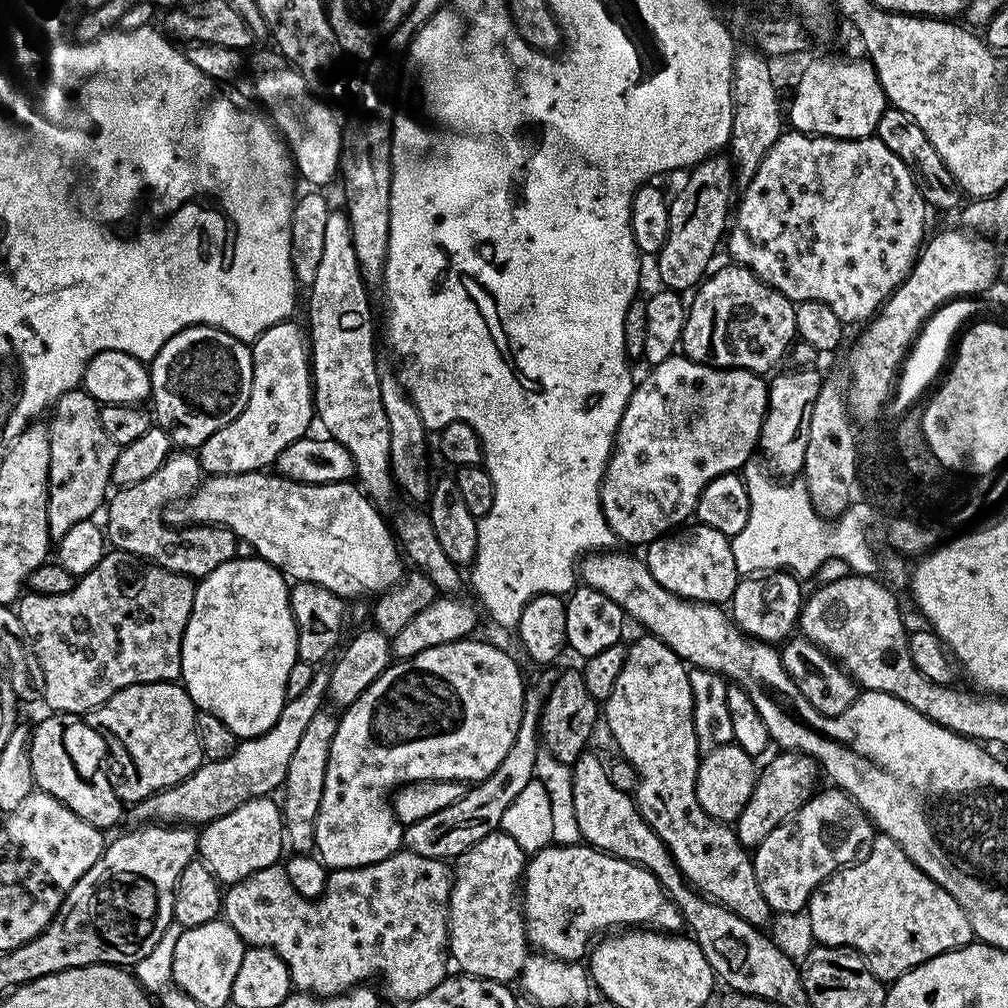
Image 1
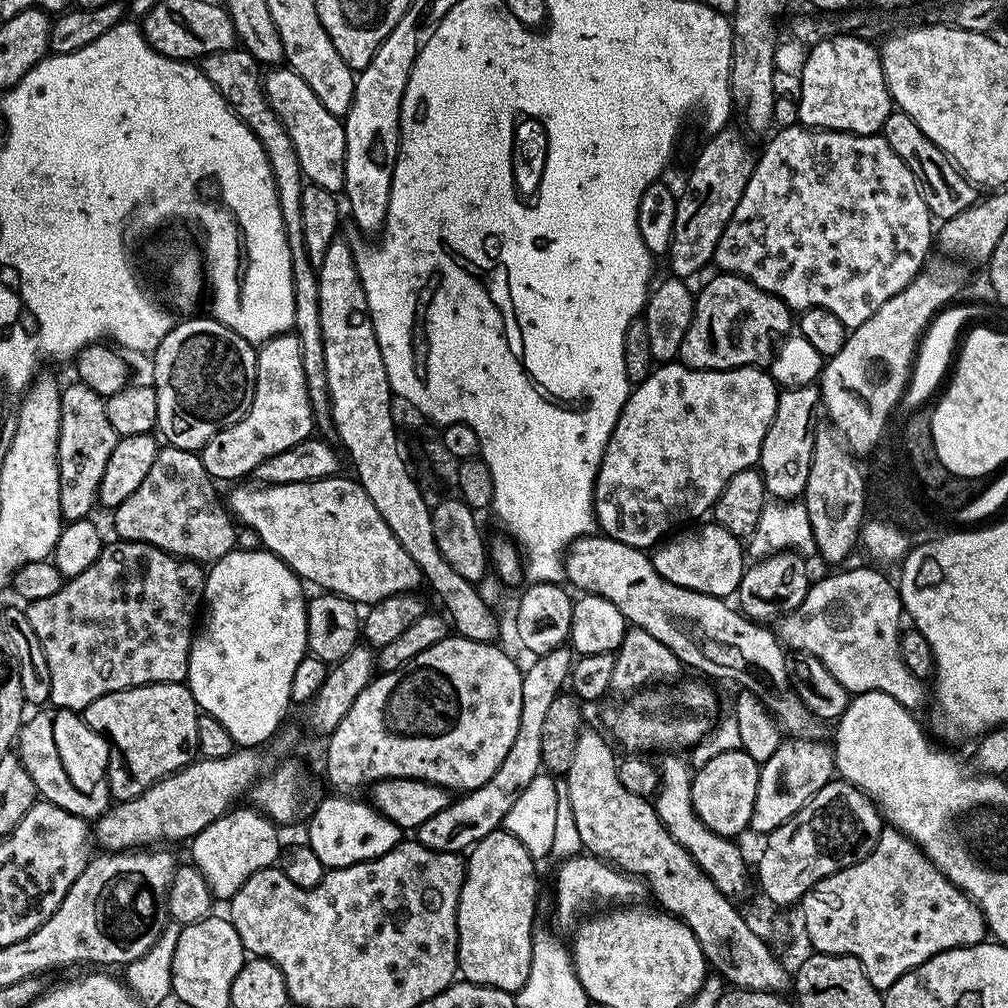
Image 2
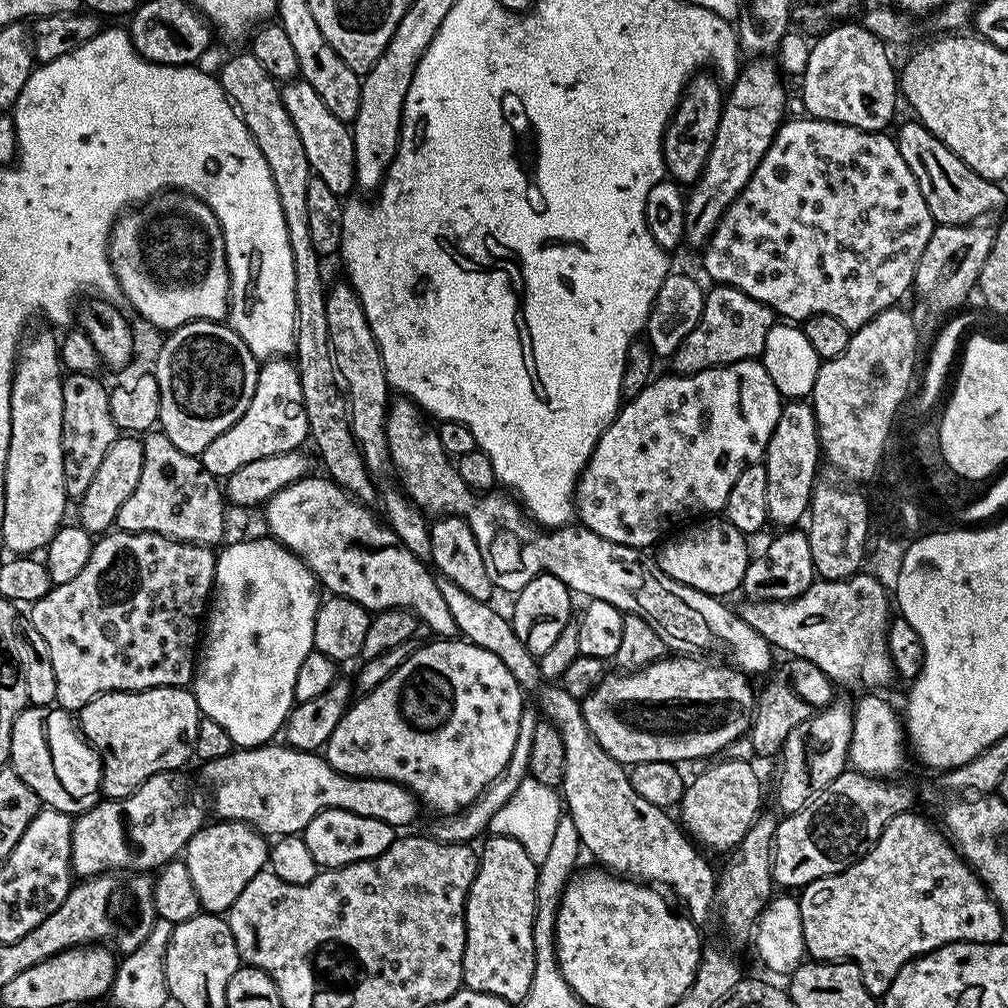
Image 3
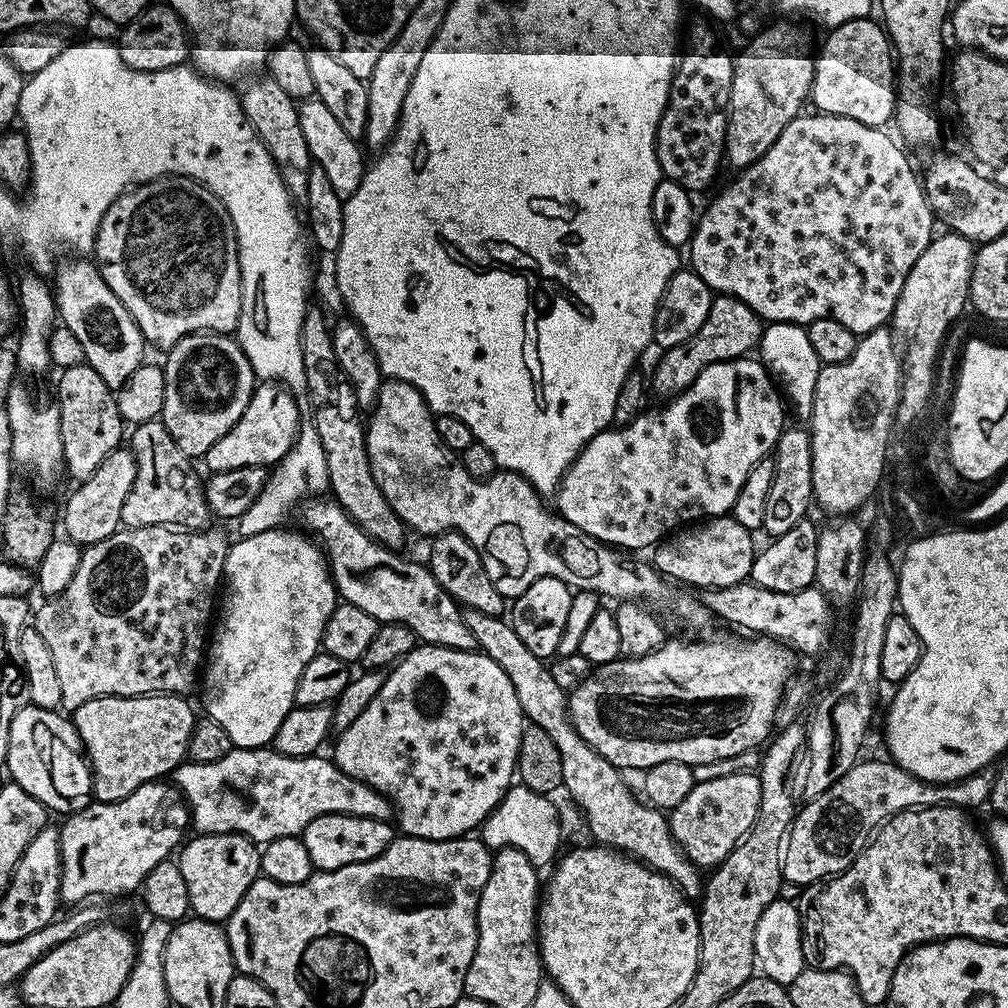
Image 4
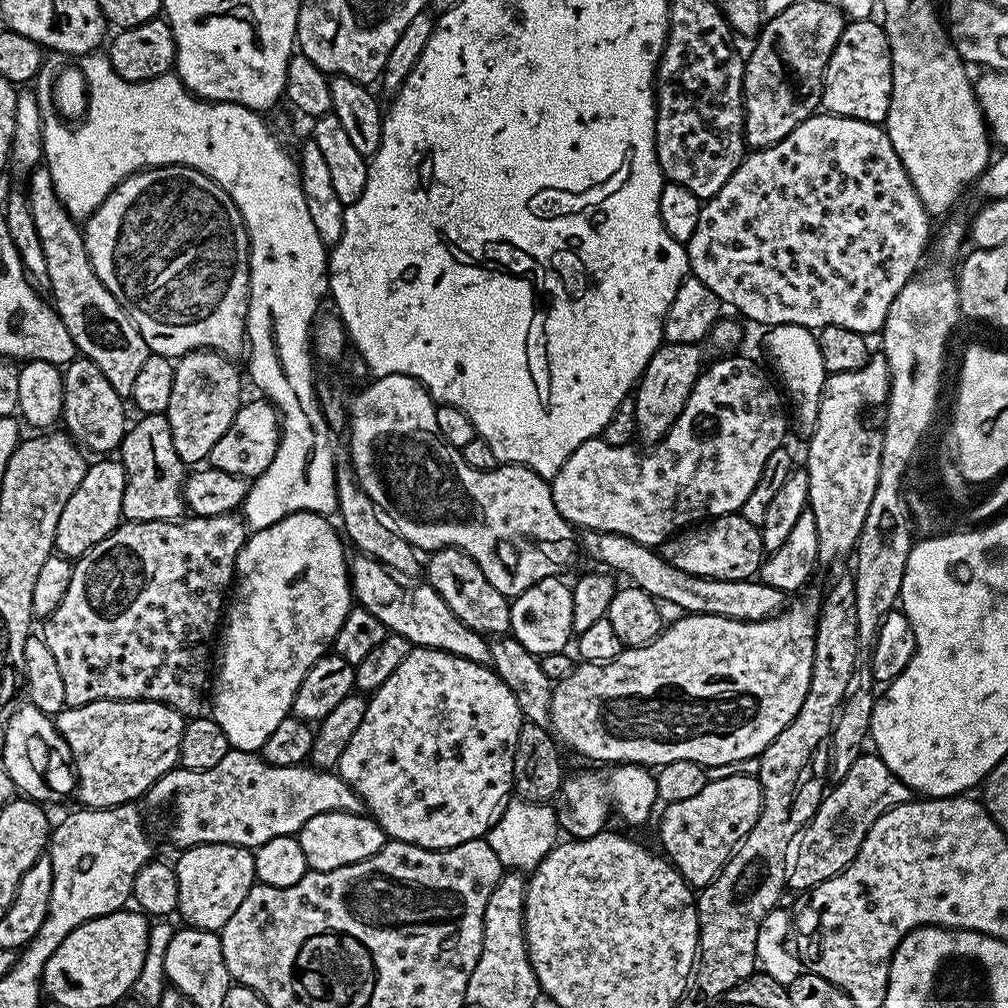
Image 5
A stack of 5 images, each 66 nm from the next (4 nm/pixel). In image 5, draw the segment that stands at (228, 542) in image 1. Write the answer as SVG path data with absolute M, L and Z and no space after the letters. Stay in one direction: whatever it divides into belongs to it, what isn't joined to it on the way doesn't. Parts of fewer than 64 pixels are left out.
M161 414L159 416L145 416L139 417L140 421L133 423L128 431L124 433L124 440L120 443L118 449L118 459L124 466L124 473L126 474L126 490L122 494L122 517L125 521L143 521L143 520L179 520L185 515L186 505L184 502L184 477L186 475L186 466L178 458L178 450L174 450L174 438L170 430L170 422L167 415Z

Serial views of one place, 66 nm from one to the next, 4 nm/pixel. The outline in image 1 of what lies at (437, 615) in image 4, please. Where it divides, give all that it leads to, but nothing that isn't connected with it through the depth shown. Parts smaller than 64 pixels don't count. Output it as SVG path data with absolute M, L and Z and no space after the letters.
M261 470L201 479L199 486L183 500L173 500L165 506L164 520L173 526L217 524L220 528L229 528L237 541L244 543L245 540L259 559L270 562L293 581L317 584L338 597L349 598L363 592L385 592L400 581L406 571L398 541L386 516L384 520L380 512L383 511L372 503L367 492L355 483L299 484L282 475Z

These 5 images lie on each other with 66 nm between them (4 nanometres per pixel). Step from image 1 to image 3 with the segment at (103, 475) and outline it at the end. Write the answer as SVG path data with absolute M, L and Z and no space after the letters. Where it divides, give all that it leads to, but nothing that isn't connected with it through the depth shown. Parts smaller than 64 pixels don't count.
M73 372L64 376L62 386L62 442L64 443L64 485L69 497L78 500L106 456L106 450L117 438L118 429L110 414L109 389L104 388L101 377L86 372Z

